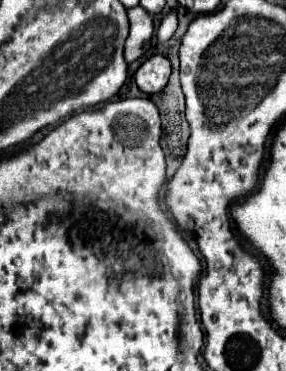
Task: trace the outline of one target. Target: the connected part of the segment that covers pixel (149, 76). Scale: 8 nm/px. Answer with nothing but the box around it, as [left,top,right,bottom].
[135,54,171,96]

